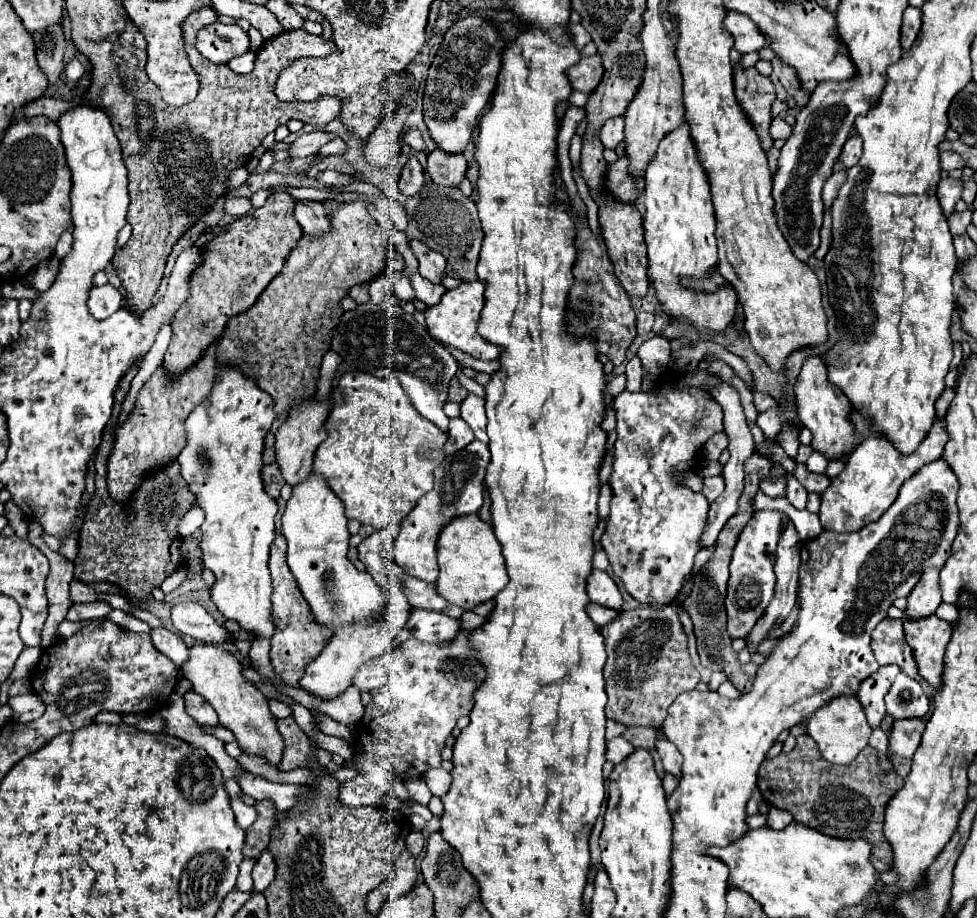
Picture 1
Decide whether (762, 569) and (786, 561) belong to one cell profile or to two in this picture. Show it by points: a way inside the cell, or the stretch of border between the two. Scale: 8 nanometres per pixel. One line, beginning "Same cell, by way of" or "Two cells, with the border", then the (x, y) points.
Two cells, with the border (756, 624), (774, 597), (775, 585), (777, 584), (777, 576), (774, 574), (774, 560), (776, 560), (777, 547), (787, 520)

